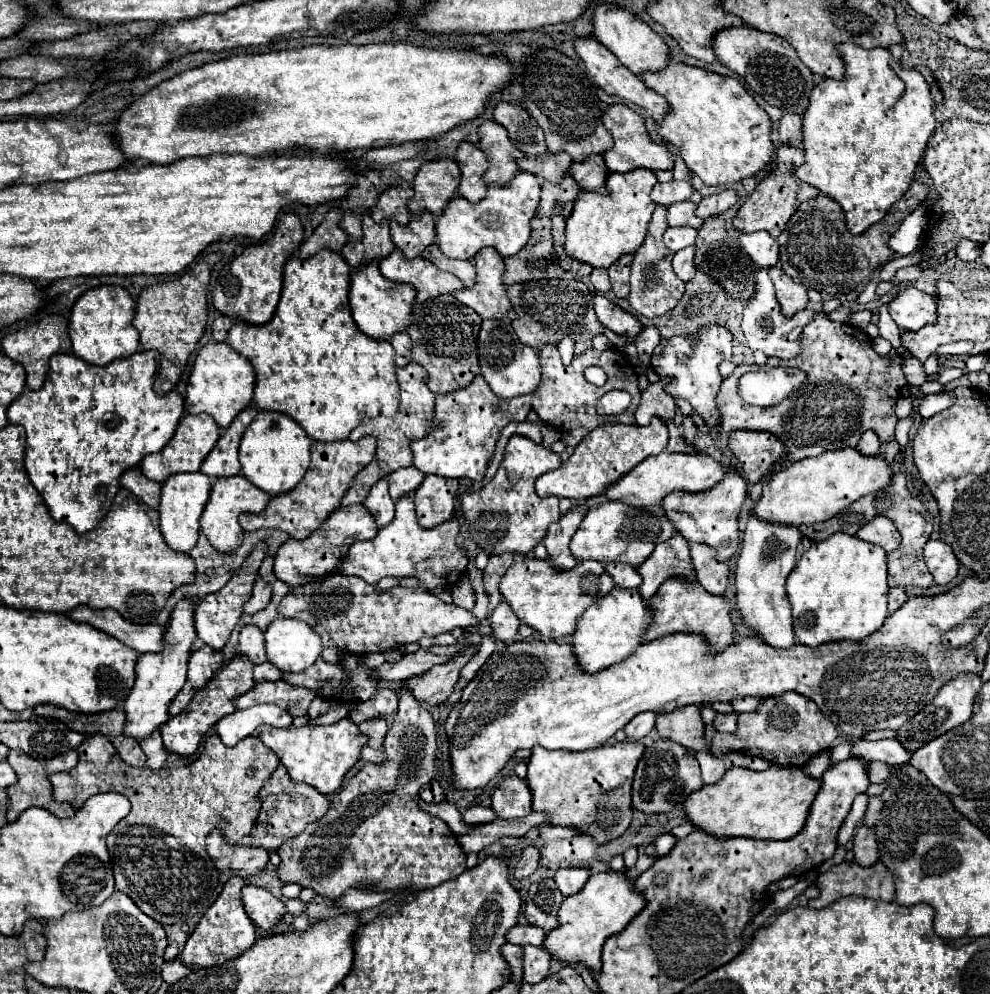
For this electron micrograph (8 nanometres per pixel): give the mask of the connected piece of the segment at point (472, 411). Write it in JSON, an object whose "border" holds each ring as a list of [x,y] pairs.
{"border":[[[477,374],[473,378],[473,384],[467,384],[465,388],[459,388],[457,392],[449,392],[449,396],[435,400],[435,416],[427,436],[411,444],[415,468],[419,468],[423,474],[471,478],[477,482],[483,480],[485,470],[495,454],[495,444],[501,436],[501,430],[513,420],[525,420],[531,412],[531,400],[533,394],[501,400],[491,392],[483,376]]]}

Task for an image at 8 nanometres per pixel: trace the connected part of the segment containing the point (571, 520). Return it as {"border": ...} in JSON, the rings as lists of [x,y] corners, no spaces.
{"border":[[[579,502],[547,530],[543,544],[547,546],[547,552],[557,570],[575,568],[579,564],[579,560],[573,560],[573,554],[569,552],[569,540],[573,538],[573,532],[577,532],[581,520],[585,518],[585,512],[587,512],[585,502]]]}

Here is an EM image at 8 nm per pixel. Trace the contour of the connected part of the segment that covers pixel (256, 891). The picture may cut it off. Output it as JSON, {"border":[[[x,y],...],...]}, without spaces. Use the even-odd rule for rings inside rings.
{"border":[[[247,884],[243,888],[241,896],[243,896],[243,902],[245,902],[247,914],[251,916],[255,926],[261,928],[263,932],[269,932],[269,928],[273,928],[279,922],[279,918],[287,912],[285,904],[261,886]]]}

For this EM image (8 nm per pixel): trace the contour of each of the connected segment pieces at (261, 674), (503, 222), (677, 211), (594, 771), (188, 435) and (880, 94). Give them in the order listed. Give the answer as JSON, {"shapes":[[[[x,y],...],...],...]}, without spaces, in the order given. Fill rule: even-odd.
{"shapes":[[[[263,662],[259,666],[255,666],[255,680],[279,680],[281,678],[281,670],[277,670],[271,662]]],[[[517,172],[509,186],[489,186],[487,196],[477,204],[457,196],[449,200],[445,210],[435,218],[437,244],[449,258],[471,260],[481,248],[493,246],[501,256],[517,254],[531,236],[531,218],[537,214],[541,196],[539,176],[529,172]]],[[[685,200],[669,206],[669,226],[693,226],[699,228],[703,224],[701,218],[695,216],[695,204]]],[[[623,740],[613,746],[601,746],[585,752],[533,748],[527,762],[527,782],[533,792],[533,810],[549,812],[551,824],[575,826],[591,834],[599,844],[619,838],[631,822],[631,784],[645,746]]],[[[187,414],[181,418],[181,422],[179,422],[173,438],[167,442],[167,446],[157,456],[149,454],[141,460],[141,472],[145,472],[145,476],[155,482],[165,482],[171,474],[177,474],[177,472],[197,472],[201,468],[203,460],[207,458],[207,454],[213,450],[219,436],[221,436],[221,428],[217,426],[217,422],[211,416]]],[[[837,44],[837,52],[839,52],[839,56],[841,56],[843,62],[845,62],[845,76],[843,76],[843,80],[825,78],[823,82],[819,82],[819,84],[813,88],[811,100],[809,100],[809,108],[807,108],[805,114],[803,114],[805,164],[801,164],[801,166],[795,168],[795,176],[797,176],[799,180],[803,180],[803,182],[807,182],[807,184],[811,184],[811,186],[815,186],[815,188],[819,188],[823,194],[831,196],[833,200],[837,200],[837,202],[841,204],[843,212],[845,212],[849,232],[851,232],[851,234],[863,234],[871,224],[879,222],[879,220],[885,216],[885,212],[891,208],[891,204],[893,204],[895,200],[899,200],[899,198],[905,194],[905,190],[909,188],[909,184],[911,184],[911,180],[913,180],[913,172],[915,172],[917,162],[919,162],[919,158],[921,158],[921,152],[925,150],[929,138],[933,136],[933,130],[937,128],[937,122],[935,122],[935,118],[933,118],[933,98],[931,98],[931,94],[929,94],[929,84],[925,82],[923,74],[917,72],[917,70],[913,70],[913,68],[911,68],[911,70],[905,70],[905,68],[889,54],[887,48],[865,50],[865,48],[857,46],[857,44]],[[899,74],[917,74],[917,88],[909,90],[907,84],[905,84],[905,80],[901,80]],[[901,98],[905,98],[905,102],[903,102],[901,108],[897,108],[897,104],[899,104]]]]}

